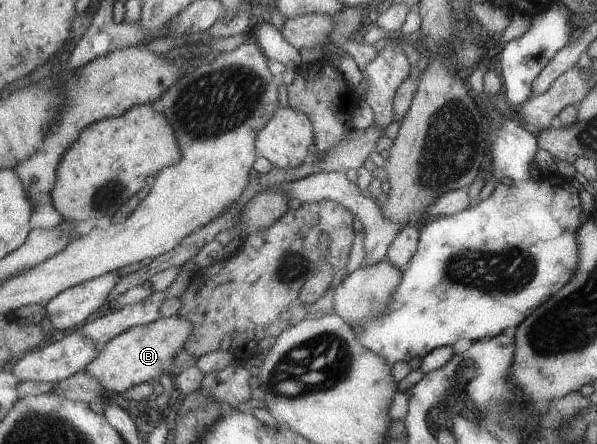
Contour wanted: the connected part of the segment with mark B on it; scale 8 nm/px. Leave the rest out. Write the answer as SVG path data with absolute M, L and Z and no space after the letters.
M176 315L160 317L148 324L130 327L108 341L100 349L99 355L92 359L83 371L94 377L107 395L120 395L129 388L153 380L161 374L169 375L174 357L181 351L190 331L191 324Z

